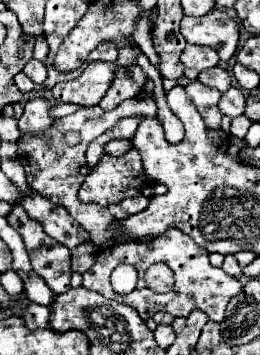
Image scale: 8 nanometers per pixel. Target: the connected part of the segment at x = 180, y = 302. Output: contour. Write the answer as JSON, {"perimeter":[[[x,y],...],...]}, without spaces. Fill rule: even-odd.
{"perimeter":[[[167,229],[163,235],[155,237],[153,241],[147,241],[147,243],[131,241],[131,243],[119,243],[119,245],[101,249],[95,265],[89,271],[83,273],[83,287],[89,289],[89,291],[101,293],[105,299],[113,299],[113,301],[119,301],[119,303],[127,303],[129,307],[135,307],[135,311],[139,311],[141,319],[149,319],[157,311],[171,313],[173,317],[179,317],[179,315],[187,317],[193,309],[201,309],[201,311],[207,313],[207,317],[211,321],[221,321],[225,317],[225,307],[227,307],[229,299],[243,289],[239,279],[227,275],[223,269],[213,267],[209,263],[209,253],[203,251],[203,247],[199,247],[195,241],[191,241],[179,229]],[[157,261],[165,261],[175,273],[175,287],[169,293],[163,293],[163,295],[153,293],[143,281],[143,273],[147,271],[147,267],[157,263]],[[119,263],[129,263],[139,273],[139,283],[129,295],[115,293],[111,283],[109,283],[109,275]]]}

